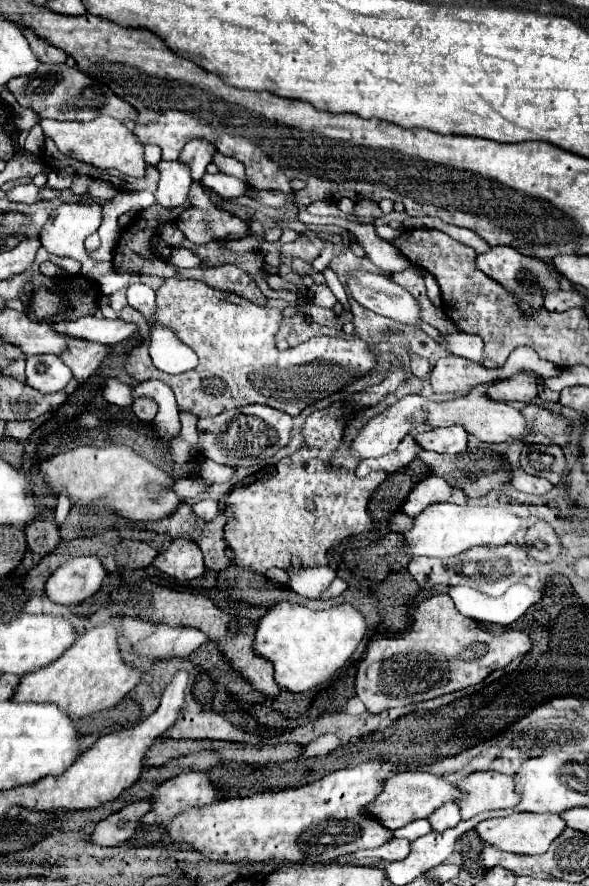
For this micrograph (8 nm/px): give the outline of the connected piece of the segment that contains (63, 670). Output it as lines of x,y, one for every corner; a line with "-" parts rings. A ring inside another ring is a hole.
101,625
85,631
75,639
57,661
45,669
27,673
19,681
13,701
31,703
55,703
69,717
87,717
95,711
115,707
141,679
141,671
123,663
117,649
117,631
113,625

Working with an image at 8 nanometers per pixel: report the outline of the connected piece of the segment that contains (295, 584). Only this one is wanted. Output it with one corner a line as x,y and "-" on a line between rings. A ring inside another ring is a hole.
327,565
323,567
293,567
285,569
289,575
289,589
299,593
301,597
309,599
319,599
321,593
331,585
335,579
335,571

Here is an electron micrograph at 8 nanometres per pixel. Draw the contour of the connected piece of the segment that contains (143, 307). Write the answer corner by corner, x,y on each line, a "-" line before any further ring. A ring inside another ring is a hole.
131,283
127,287
127,301
139,313
147,317
147,321
155,319
155,291
145,283

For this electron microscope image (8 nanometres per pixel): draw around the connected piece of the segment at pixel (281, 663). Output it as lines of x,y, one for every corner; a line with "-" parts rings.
275,603
257,621
253,651
273,663
275,683
293,693
321,689
331,683
337,671
349,661
351,653
365,635
365,619
351,605
325,611
311,611
295,603

